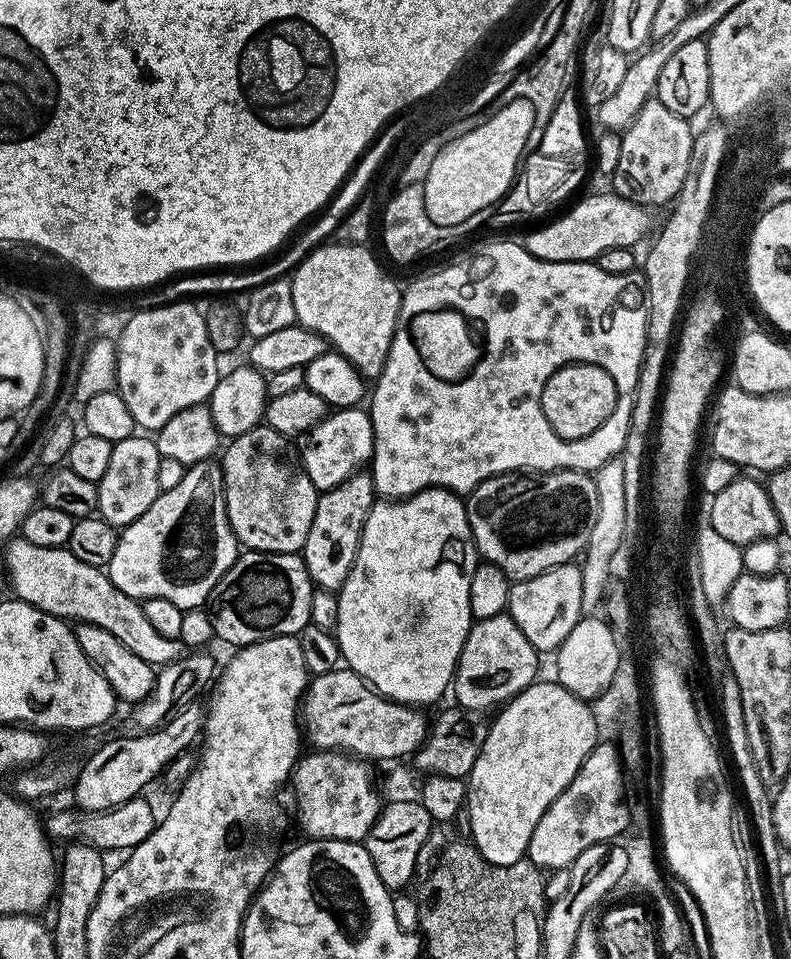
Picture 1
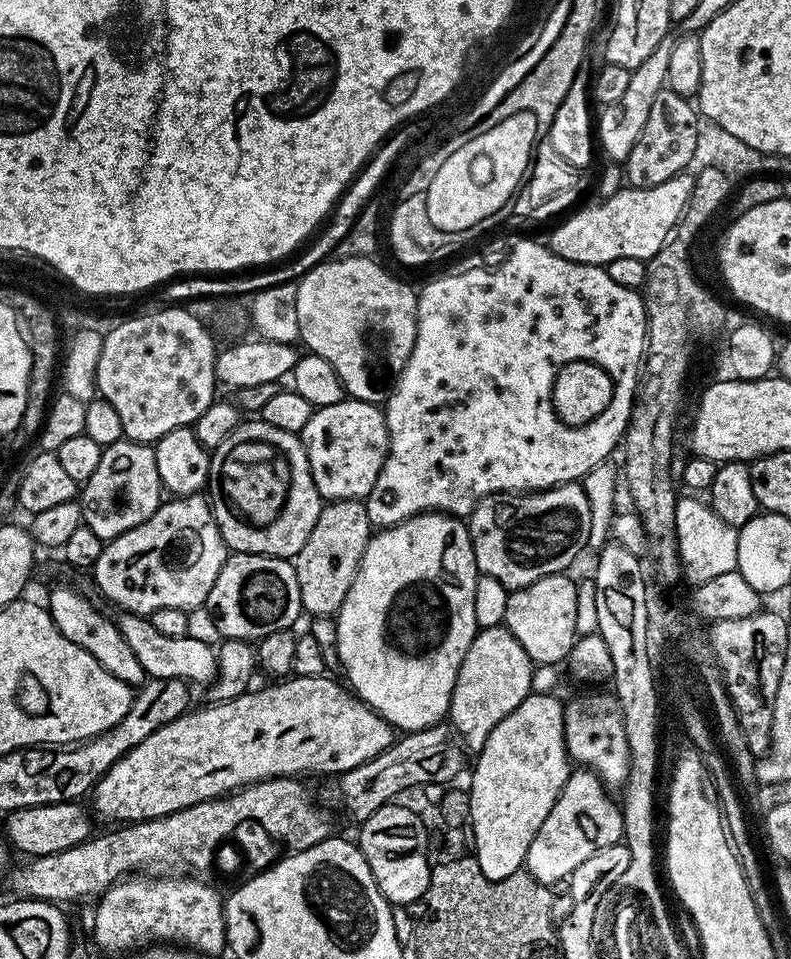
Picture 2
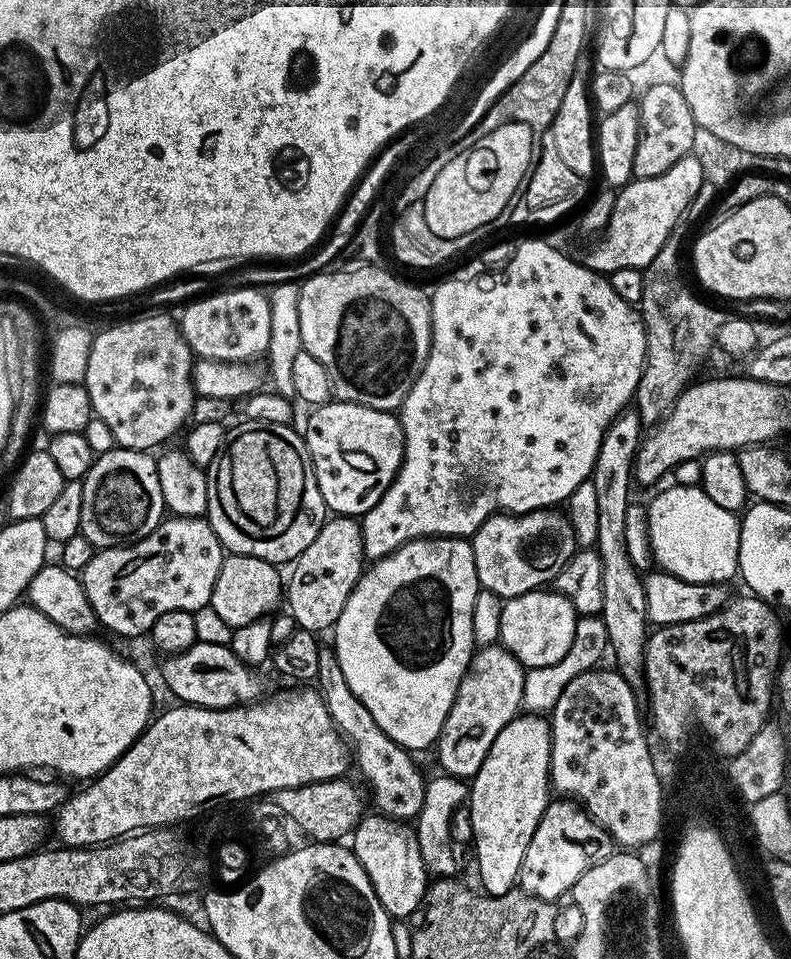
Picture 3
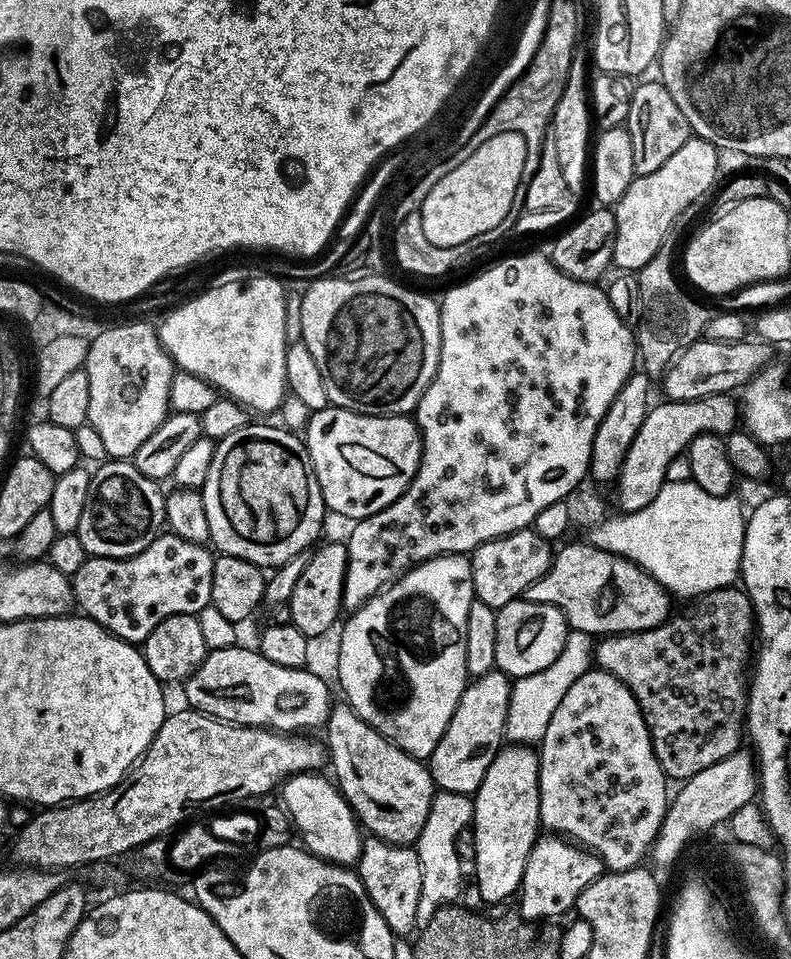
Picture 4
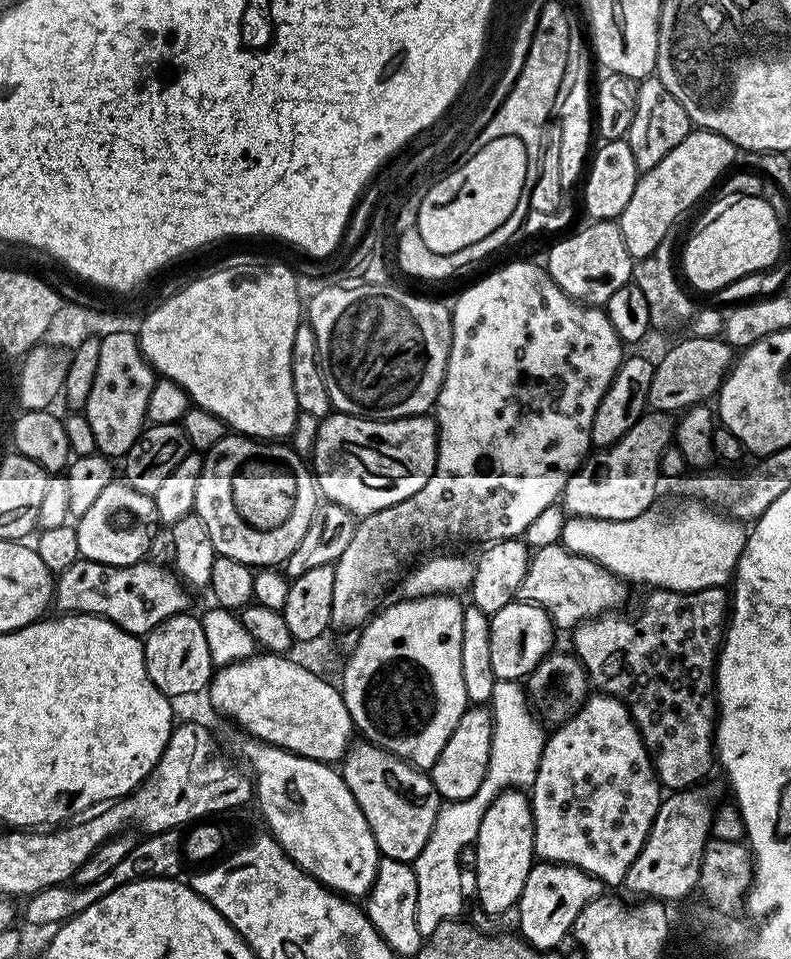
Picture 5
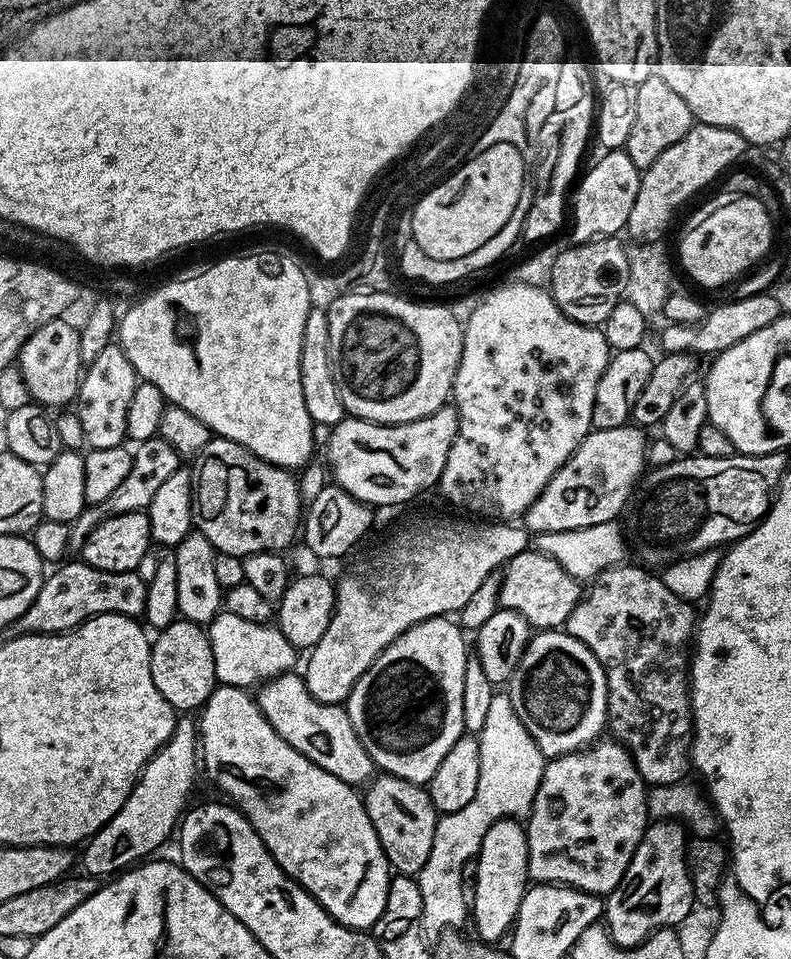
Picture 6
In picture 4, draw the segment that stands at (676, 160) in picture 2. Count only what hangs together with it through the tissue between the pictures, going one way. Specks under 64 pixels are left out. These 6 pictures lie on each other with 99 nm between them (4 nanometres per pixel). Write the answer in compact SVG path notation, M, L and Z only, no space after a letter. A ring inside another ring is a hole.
M656 78L632 88L632 101L626 127L630 134L630 147L634 150L636 176L654 174L654 170L661 168L694 136L690 122L686 122L686 114L678 110L674 98L670 98L670 90L666 90L666 86Z

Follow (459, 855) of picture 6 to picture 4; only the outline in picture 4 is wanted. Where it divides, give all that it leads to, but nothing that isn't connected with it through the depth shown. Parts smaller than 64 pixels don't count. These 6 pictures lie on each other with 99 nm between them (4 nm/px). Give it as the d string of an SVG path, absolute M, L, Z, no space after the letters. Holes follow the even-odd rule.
M569 629L567 640L562 646L562 654L546 666L546 670L538 670L538 674L518 676L512 680L512 693L506 714L505 737L513 744L539 745L540 739L546 734L546 726L550 726L550 718L554 710L562 702L566 690L582 678L594 664L594 638L593 635L582 631ZM437 791L430 806L430 814L426 818L426 826L422 826L422 834L415 842L416 853L422 862L422 894L418 894L418 918L417 925L423 926L434 918L434 914L445 906L451 905L460 896L460 869L462 863L455 853L455 839L463 828L469 827L472 822L472 800L462 794Z

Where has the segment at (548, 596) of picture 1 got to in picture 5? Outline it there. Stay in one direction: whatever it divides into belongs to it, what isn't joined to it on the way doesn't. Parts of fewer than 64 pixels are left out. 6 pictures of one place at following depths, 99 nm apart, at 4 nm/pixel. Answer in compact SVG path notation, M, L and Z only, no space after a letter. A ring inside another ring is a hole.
M513 602L490 616L490 662L497 680L527 678L553 651L554 625L546 609L536 604Z

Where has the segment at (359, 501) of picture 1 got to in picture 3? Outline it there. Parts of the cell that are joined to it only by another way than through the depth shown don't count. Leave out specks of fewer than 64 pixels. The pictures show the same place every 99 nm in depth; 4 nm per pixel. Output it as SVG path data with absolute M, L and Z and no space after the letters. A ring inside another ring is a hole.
M337 515L325 519L314 542L310 542L291 565L292 581L286 584L286 612L294 618L297 629L317 634L323 634L327 628L328 631L335 629L346 606L346 598L350 598L365 567L360 520Z

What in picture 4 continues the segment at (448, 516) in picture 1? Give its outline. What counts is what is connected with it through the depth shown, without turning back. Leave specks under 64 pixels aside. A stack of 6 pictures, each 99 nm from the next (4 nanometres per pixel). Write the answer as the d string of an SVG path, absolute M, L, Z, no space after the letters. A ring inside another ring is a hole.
M467 555L435 556L426 562L411 568L406 575L393 582L389 588L383 588L377 596L372 596L361 608L355 609L348 621L343 621L344 629L340 632L340 657L336 660L336 672L340 675L340 688L344 691L343 699L360 715L378 734L382 734L394 746L406 750L406 754L417 758L432 755L434 746L442 738L454 710L458 706L458 698L463 694L470 677L466 666L466 614L470 614L470 606L474 599L472 590L472 562Z

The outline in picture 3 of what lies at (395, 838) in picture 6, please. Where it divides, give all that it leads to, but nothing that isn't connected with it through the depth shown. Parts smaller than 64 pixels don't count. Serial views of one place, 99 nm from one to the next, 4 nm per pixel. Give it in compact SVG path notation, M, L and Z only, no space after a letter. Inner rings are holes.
M324 646L320 649L315 683L334 726L350 749L351 763L360 771L359 779L366 785L371 807L373 804L376 807L373 809L379 815L388 816L391 820L415 821L422 810L426 777L416 769L416 764L412 761L413 753L401 744L395 744L384 733L382 726L374 722L370 710L362 706L358 694L350 690L350 685L342 674L342 666L338 666L338 658L331 647Z

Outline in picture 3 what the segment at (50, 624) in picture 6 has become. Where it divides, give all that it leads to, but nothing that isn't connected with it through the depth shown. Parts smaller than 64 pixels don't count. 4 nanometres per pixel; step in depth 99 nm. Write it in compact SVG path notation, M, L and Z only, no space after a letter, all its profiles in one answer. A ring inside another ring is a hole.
M172 516L160 521L149 536L125 544L123 548L102 548L93 551L90 562L82 569L82 583L86 598L94 610L99 627L109 628L116 636L140 636L151 633L154 622L170 610L197 612L212 602L214 582L222 566L226 549L214 534L207 519L198 516Z

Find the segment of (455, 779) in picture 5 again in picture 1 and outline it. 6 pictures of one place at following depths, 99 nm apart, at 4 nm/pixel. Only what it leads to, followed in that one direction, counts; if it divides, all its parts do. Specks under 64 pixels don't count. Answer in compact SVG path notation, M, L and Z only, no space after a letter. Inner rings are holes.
M501 614L494 618L482 618L475 621L468 631L462 654L456 663L456 672L452 676L451 695L456 695L455 703L465 713L491 713L534 683L536 671L540 668L539 659L541 657L536 648L530 646L530 638L518 630L518 622L514 622L512 616Z

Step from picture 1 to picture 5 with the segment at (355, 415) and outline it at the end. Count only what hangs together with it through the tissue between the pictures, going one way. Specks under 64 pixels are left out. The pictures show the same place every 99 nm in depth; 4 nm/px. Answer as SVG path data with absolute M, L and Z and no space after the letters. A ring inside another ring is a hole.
M329 414L320 421L318 438L310 453L310 467L316 477L319 495L327 503L344 507L356 518L406 502L406 498L418 494L418 490L430 482L436 469L439 437L435 419L428 414L403 416L400 420L368 420L365 416Z

